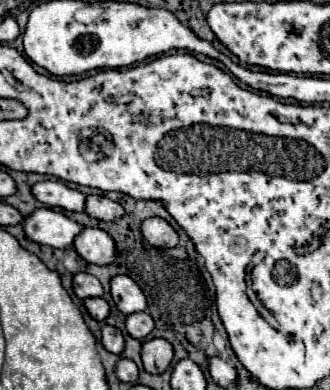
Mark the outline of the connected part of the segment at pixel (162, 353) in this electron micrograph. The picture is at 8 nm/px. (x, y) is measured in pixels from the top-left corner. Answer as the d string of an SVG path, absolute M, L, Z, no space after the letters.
M153 338L143 344L143 366L151 374L163 374L173 360L173 346L165 338Z

